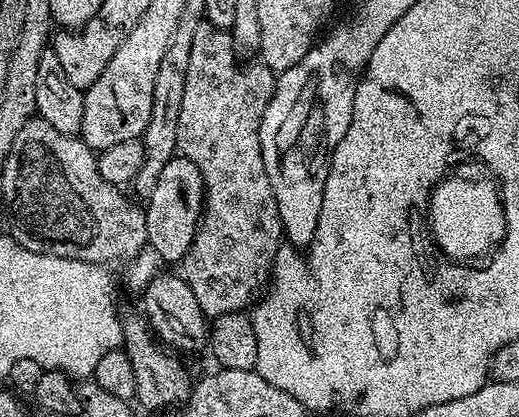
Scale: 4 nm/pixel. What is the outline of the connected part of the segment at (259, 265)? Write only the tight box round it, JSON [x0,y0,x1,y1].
[177,23,285,319]

